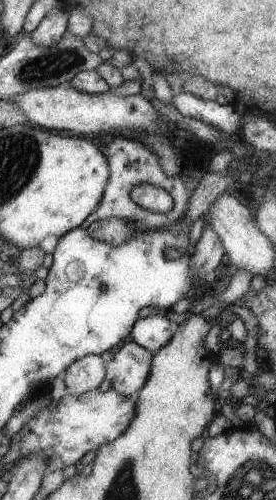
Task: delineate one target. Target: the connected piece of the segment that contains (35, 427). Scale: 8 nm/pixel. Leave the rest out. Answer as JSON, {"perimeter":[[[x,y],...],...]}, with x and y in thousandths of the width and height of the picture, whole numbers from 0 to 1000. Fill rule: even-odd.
{"perimeter":[[[402,774],[384,784],[333,780],[304,788],[236,782],[232,790],[156,814],[72,862],[72,908],[58,926],[83,924],[112,908],[145,908],[170,922],[170,946],[239,938],[283,926],[312,906],[355,902],[377,890],[424,880],[471,850],[486,830],[486,792],[442,790]]]}

